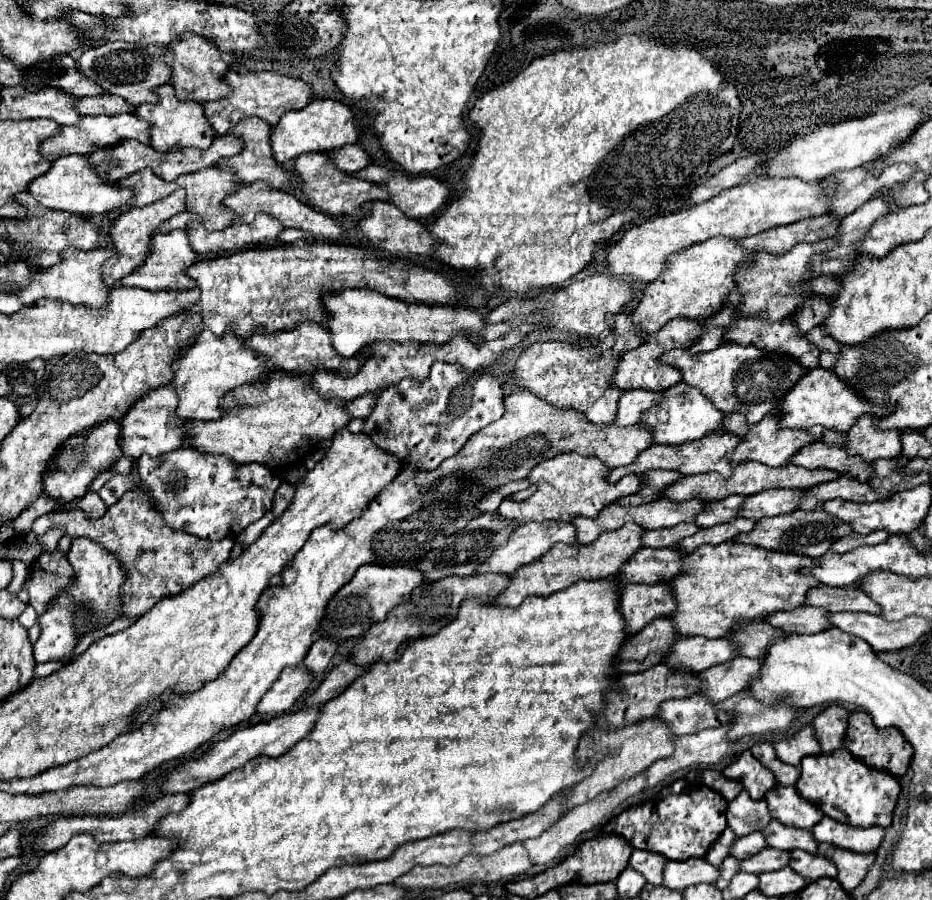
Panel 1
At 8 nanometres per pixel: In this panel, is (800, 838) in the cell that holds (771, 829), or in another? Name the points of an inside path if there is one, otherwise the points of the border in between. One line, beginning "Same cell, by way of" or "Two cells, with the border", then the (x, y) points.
Same cell, by way of (781, 831)

